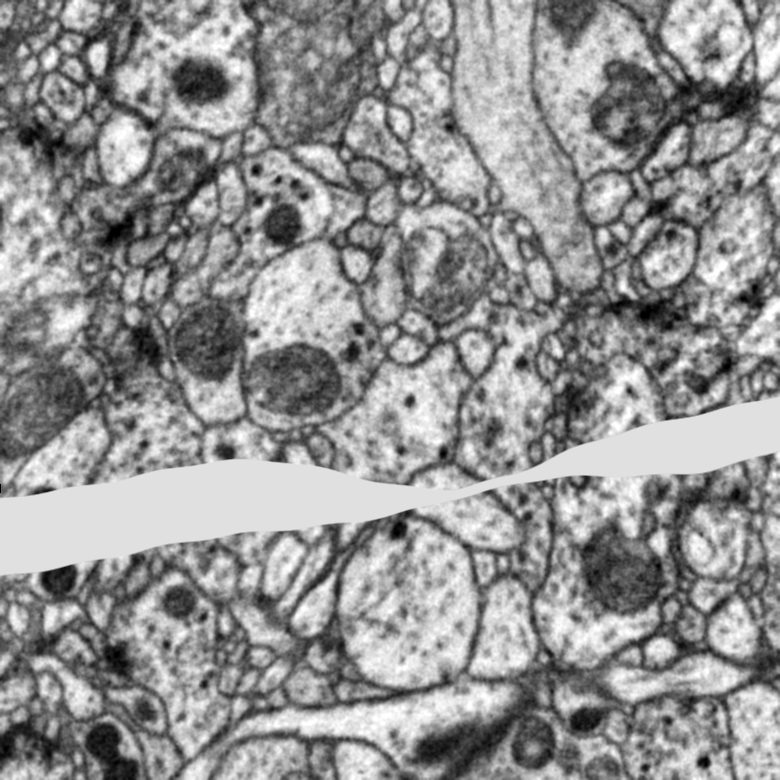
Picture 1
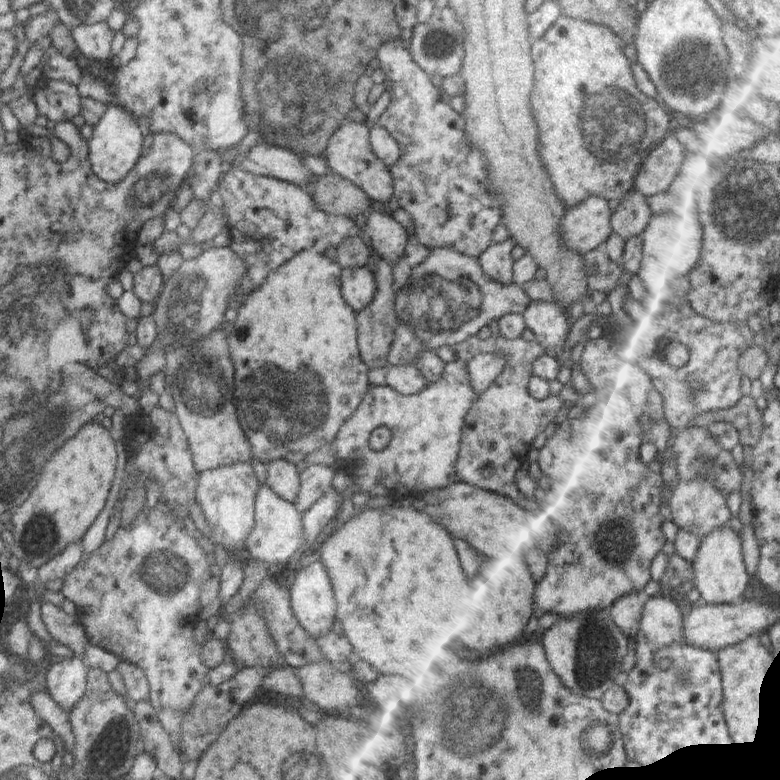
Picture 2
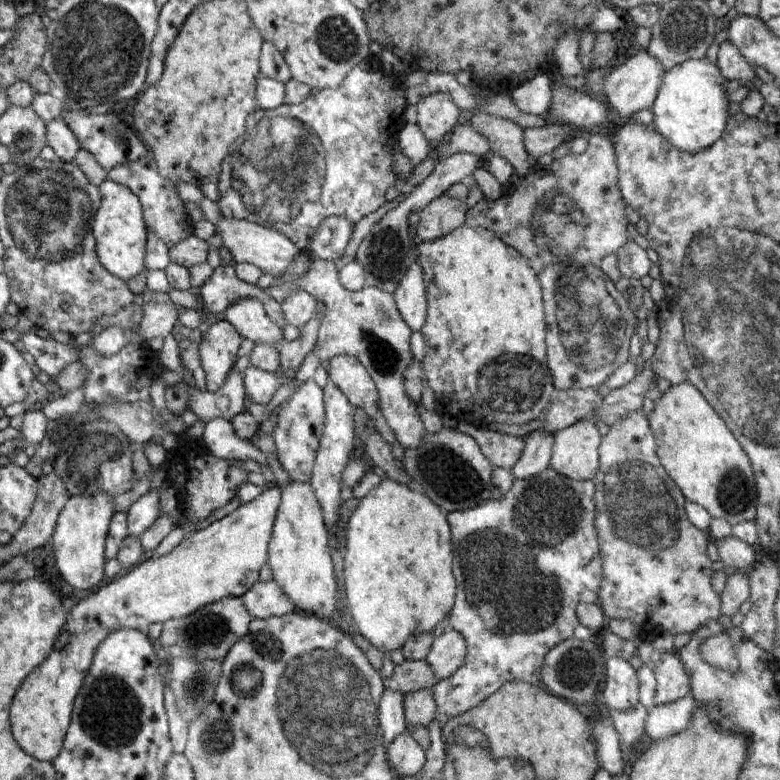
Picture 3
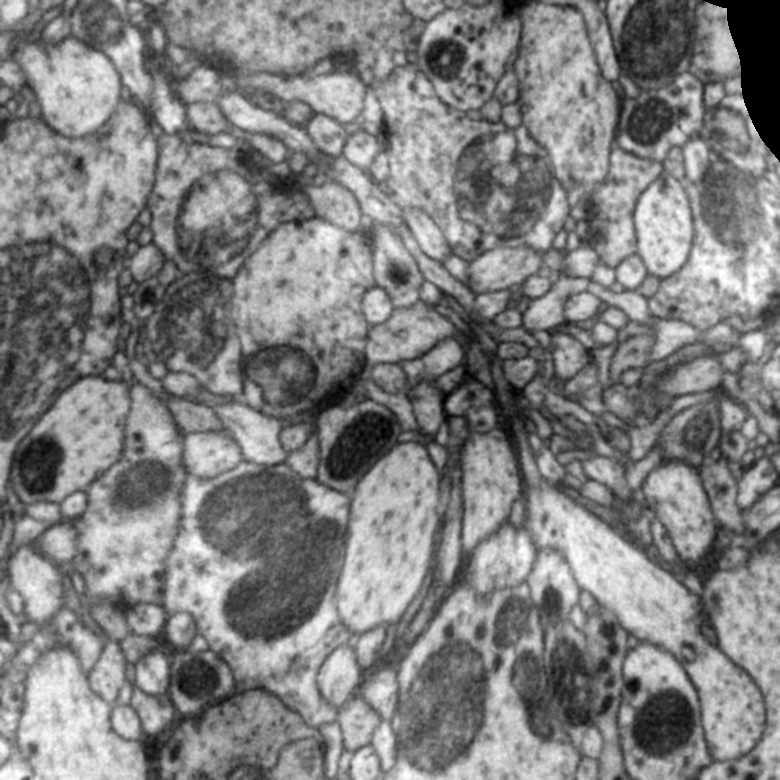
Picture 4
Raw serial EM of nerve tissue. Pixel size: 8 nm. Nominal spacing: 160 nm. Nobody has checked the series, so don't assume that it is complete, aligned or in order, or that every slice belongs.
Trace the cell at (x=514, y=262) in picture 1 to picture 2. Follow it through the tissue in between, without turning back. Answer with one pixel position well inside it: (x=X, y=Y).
(x=497, y=262)

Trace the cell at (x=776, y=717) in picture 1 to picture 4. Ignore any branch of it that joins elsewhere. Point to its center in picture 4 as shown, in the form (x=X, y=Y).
(x=648, y=600)

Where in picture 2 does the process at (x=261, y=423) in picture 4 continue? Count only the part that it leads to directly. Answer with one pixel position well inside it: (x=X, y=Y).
(x=278, y=533)

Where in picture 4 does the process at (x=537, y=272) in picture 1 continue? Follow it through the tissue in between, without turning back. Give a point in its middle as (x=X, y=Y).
(x=571, y=356)

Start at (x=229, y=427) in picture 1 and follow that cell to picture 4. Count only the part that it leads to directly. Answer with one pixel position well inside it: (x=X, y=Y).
(x=265, y=563)

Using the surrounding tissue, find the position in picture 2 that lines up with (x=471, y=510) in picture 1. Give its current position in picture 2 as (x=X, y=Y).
(x=464, y=509)

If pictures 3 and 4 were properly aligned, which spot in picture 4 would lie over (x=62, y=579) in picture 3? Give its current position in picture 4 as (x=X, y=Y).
(x=714, y=576)

